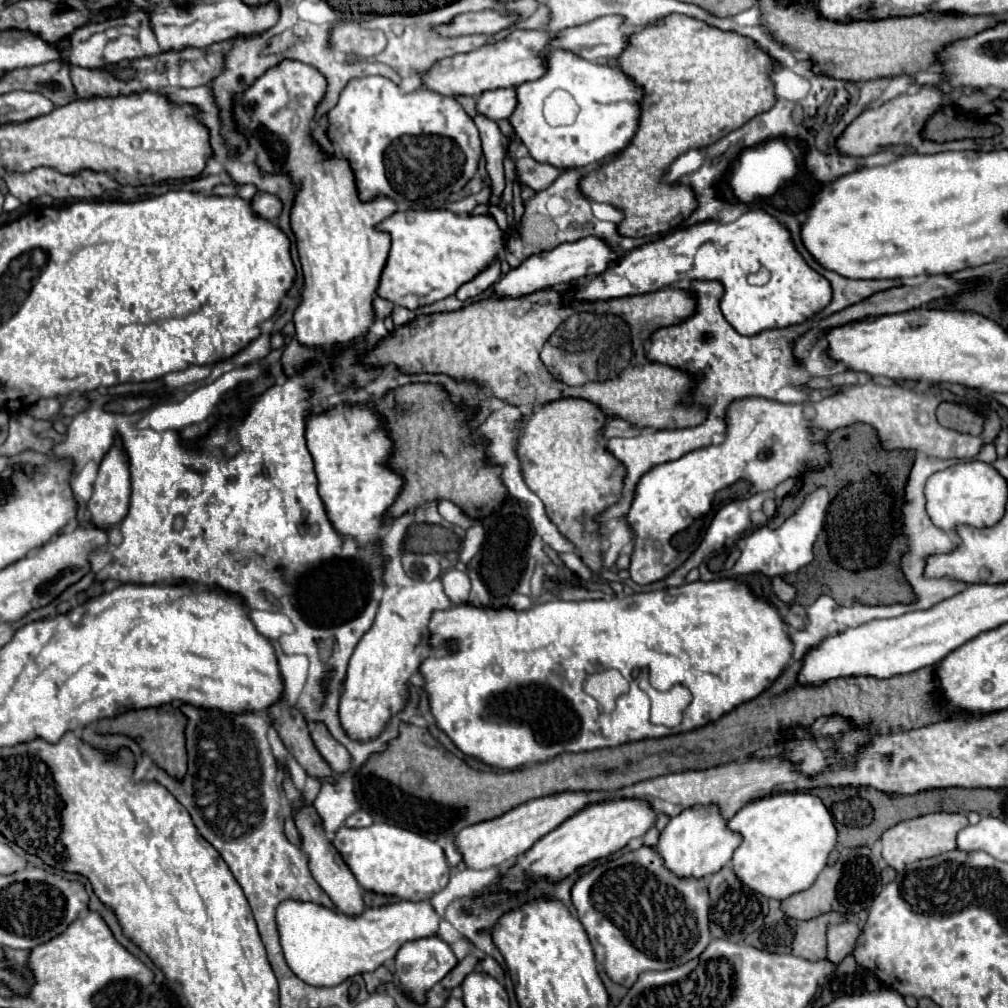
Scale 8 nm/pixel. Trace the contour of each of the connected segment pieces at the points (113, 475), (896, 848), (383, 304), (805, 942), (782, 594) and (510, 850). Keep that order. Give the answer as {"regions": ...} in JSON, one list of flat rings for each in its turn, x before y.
{"regions":[[[115,436,115,444,99,464,99,474,93,484,93,496,87,504,91,520,103,528,119,524,129,510,129,496,129,456,123,448,121,438]],[[937,812,937,814,925,814,913,820,905,820,899,822,897,826,889,828,883,836,881,836,881,844,883,844,883,858,891,868,901,868,905,864,923,860,923,858,933,858,939,854,945,854,949,850,957,848,955,836,959,830,963,830,965,826,969,826,967,816,965,814,947,814,947,812]],[[377,296,373,300,373,308,375,308,375,314,377,314,377,320,383,320,385,316,391,316,393,313,393,304,385,298]],[[823,914,813,920,797,924,797,936,793,938,793,954,811,962,823,960,827,954,827,926,835,922,833,914]],[[779,576,773,578,773,590,775,590,777,598,783,602,791,602,795,598,795,588,791,584,787,584,785,580,781,580]],[[561,792,557,796,529,800,495,820,487,820,487,822,479,822,479,824,463,828,461,832,455,834,453,842,455,842,455,848,459,850,459,854,463,856,463,862,467,868,473,868,473,870,495,868,495,866,501,866,503,862,507,862,509,858,515,858,515,856,527,852,539,838,543,838,545,834,555,830,561,822,565,822,569,816,577,814,587,804,603,800,607,796,609,794,605,794,605,792]]]}

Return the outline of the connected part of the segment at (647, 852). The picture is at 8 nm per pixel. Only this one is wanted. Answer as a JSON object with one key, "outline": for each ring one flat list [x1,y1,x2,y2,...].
{"outline":[[641,846,595,866,575,880,571,900,589,934,597,962,613,982,627,988,637,982,641,972,681,966,697,958,711,942,705,882,673,876,655,846]]}

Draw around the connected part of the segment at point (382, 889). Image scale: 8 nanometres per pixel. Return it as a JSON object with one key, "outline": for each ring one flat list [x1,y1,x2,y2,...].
{"outline":[[375,822,367,828,341,826,333,836,333,846,343,862,353,870,353,876,363,890,399,896,403,900,431,900,449,882,449,866,443,848,415,832,385,822]]}

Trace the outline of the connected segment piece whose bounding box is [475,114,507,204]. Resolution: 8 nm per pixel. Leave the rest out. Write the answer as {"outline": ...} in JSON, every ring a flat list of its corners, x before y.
{"outline":[[477,114,475,124,481,132,481,142,483,142,483,156,487,160,487,172,493,180,493,196,491,204,499,204,501,192,503,192,503,160,505,160,505,148,503,148,503,134,497,126,495,120,489,120,487,116]]}

